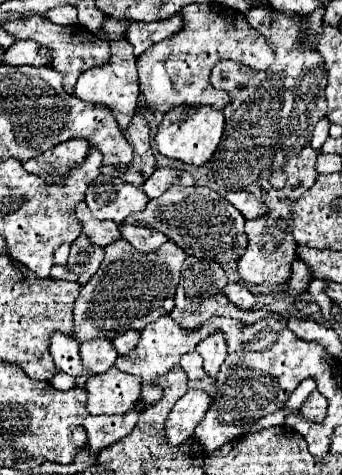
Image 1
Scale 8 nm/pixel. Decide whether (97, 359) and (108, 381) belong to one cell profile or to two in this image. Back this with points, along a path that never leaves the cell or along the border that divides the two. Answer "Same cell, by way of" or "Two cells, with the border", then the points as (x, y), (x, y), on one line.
Two cells, with the border (84, 387), (84, 385), (87, 383), (87, 380), (90, 380), (90, 377), (92, 375), (97, 375), (106, 372), (109, 368), (112, 368), (115, 365)

